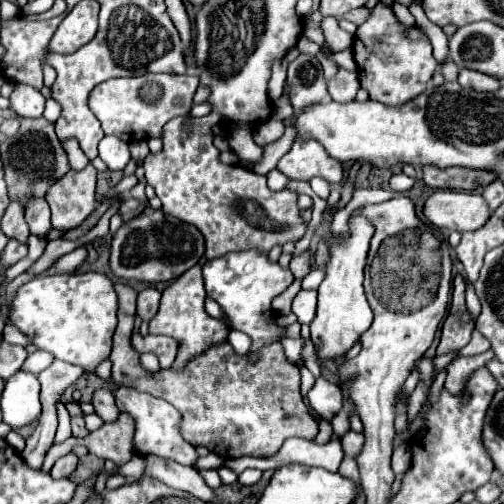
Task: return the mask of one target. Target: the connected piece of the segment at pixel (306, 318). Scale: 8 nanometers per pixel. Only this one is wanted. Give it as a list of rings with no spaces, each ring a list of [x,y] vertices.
[[[301,289],[293,299],[293,313],[297,315],[297,321],[311,323],[315,317],[315,305],[317,305],[317,291]]]

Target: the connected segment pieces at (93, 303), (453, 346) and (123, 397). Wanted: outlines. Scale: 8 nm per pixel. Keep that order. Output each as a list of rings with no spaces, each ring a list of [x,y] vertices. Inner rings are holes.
[[[75,273],[37,277],[23,285],[13,299],[11,321],[33,337],[33,343],[55,355],[55,359],[95,373],[97,365],[109,359],[117,327],[118,297],[109,277],[101,273]]]
[[[457,275],[453,279],[453,299],[451,299],[449,315],[441,329],[443,333],[441,333],[441,341],[437,347],[437,355],[463,349],[471,339],[473,327],[475,327],[475,323],[471,321],[471,317],[465,309],[465,279],[461,275]]]
[[[117,389],[115,391],[115,401],[117,401],[117,407],[121,411],[127,411],[133,419],[135,419],[135,453],[137,455],[145,455],[145,453],[155,453],[155,455],[163,455],[163,457],[169,457],[181,465],[193,465],[193,461],[197,459],[197,453],[195,449],[183,441],[183,435],[181,435],[181,415],[167,403],[167,401],[161,401],[157,397],[151,397],[147,393],[139,393],[139,391],[133,391],[133,389]]]

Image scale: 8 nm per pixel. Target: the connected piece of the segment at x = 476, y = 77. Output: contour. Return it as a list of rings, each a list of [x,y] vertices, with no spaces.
[[[461,69],[459,73],[459,85],[467,87],[467,89],[475,89],[481,93],[489,93],[489,91],[497,91],[501,87],[501,81],[491,77],[491,75],[483,75],[479,71],[471,71],[471,69]]]

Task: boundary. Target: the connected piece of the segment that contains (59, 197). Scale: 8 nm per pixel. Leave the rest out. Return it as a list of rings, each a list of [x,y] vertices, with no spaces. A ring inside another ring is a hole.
[[[91,163],[75,171],[71,169],[59,183],[53,183],[45,195],[51,207],[51,225],[57,229],[79,227],[95,209],[95,175]]]

